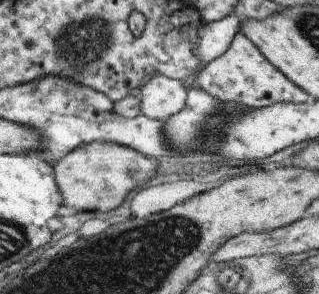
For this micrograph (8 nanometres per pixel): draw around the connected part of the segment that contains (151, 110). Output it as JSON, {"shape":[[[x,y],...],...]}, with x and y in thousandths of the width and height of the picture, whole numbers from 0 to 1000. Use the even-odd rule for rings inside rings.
{"shape":[[[505,252],[473,255],[423,320],[439,337],[439,384],[473,405],[520,408],[580,364],[580,282]]]}

